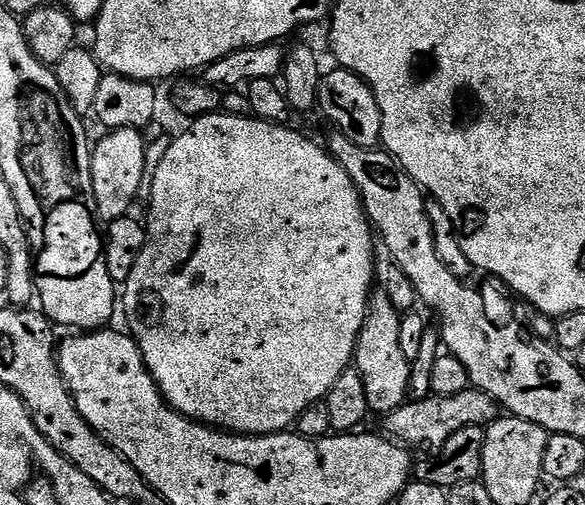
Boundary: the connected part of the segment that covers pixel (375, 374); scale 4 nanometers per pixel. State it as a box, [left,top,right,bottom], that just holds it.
[355,293,411,417]

